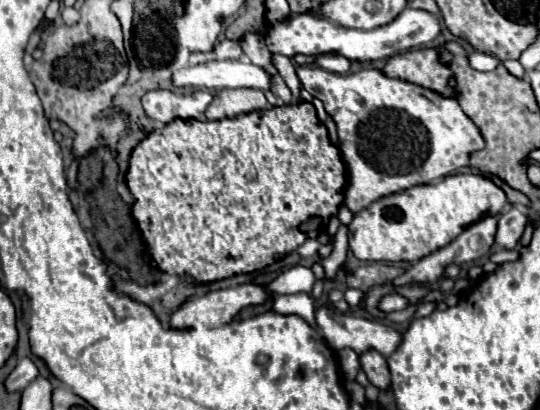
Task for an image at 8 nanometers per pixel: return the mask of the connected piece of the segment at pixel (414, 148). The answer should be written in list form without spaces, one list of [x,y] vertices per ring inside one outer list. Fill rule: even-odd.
[[[296,66],[296,76],[300,78],[304,90],[308,90],[314,98],[322,100],[324,110],[330,114],[330,118],[338,126],[338,148],[348,170],[348,186],[344,192],[344,204],[352,212],[366,208],[370,202],[382,196],[388,196],[418,184],[432,184],[438,178],[444,178],[452,174],[454,170],[468,166],[468,154],[484,148],[482,134],[476,128],[476,124],[458,106],[458,96],[444,96],[440,92],[426,90],[424,86],[418,86],[412,82],[394,80],[374,68],[364,68],[350,74],[334,74],[318,66]],[[348,92],[354,92],[358,96],[356,110],[348,108],[346,104]]]

